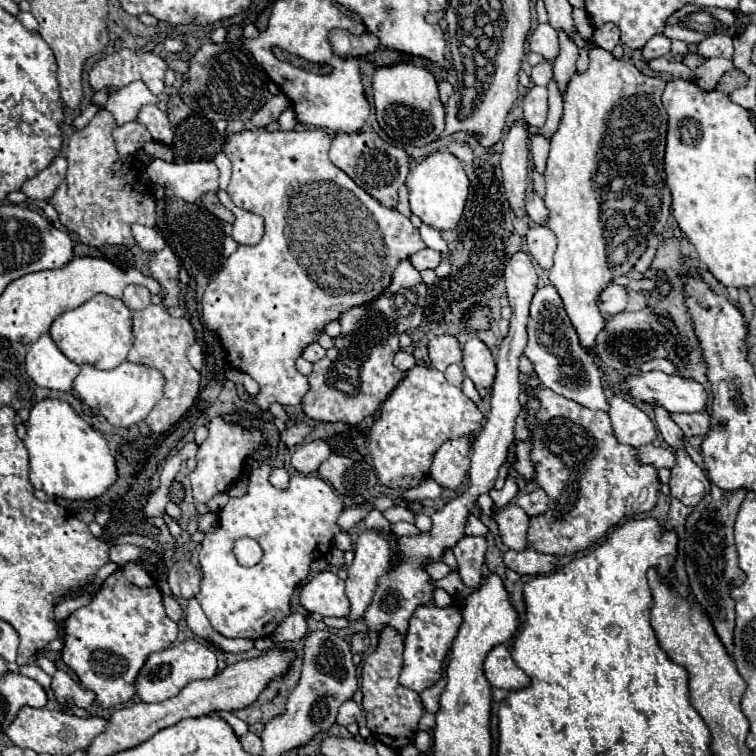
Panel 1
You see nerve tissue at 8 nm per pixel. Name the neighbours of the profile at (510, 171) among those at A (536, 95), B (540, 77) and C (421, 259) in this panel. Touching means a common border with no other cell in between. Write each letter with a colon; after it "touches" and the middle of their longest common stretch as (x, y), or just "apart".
A: touches (525, 122)
B: apart
C: apart

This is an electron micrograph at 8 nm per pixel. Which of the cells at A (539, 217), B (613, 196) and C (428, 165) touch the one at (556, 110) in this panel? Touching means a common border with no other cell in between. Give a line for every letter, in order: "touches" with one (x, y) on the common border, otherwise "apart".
A: apart
B: touches (561, 116)
C: apart

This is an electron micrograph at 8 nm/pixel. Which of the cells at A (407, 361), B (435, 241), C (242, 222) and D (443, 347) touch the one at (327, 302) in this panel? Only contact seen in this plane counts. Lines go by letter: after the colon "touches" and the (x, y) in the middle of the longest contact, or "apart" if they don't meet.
A: apart
B: touches (421, 238)
C: touches (248, 211)
D: apart

